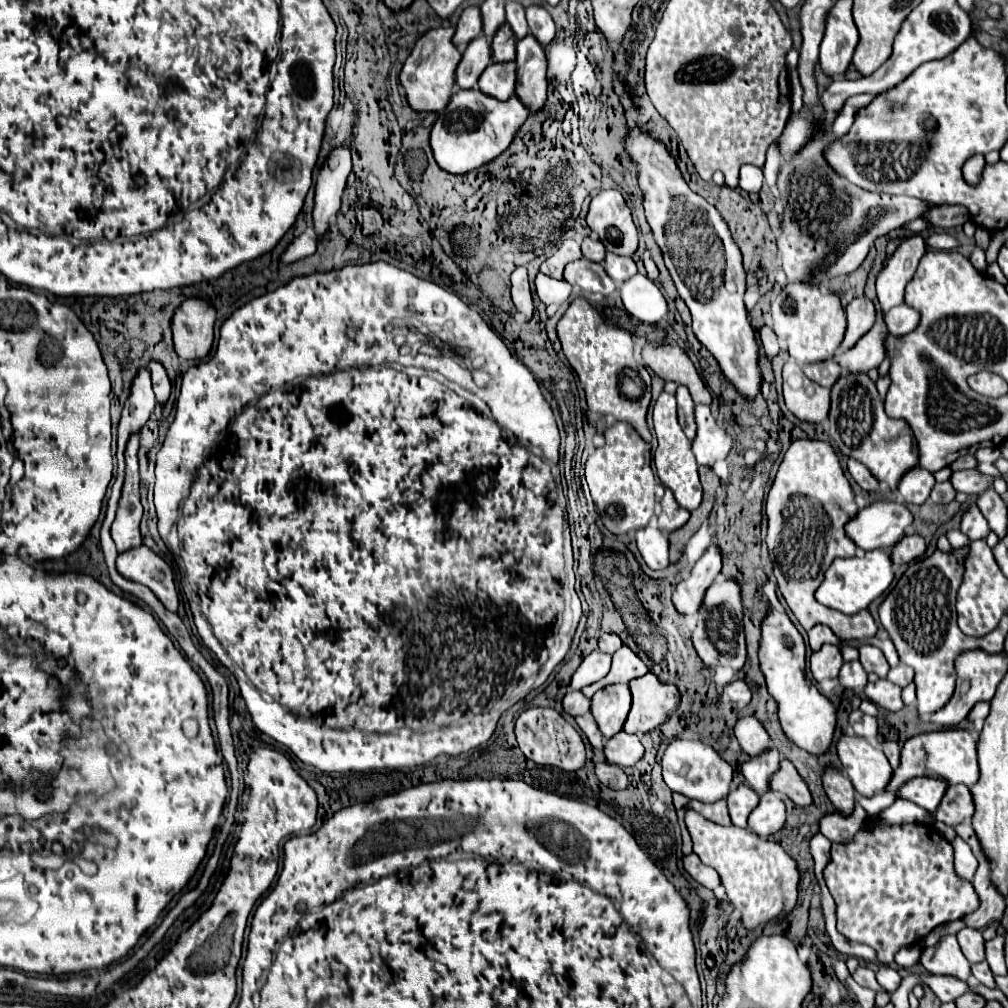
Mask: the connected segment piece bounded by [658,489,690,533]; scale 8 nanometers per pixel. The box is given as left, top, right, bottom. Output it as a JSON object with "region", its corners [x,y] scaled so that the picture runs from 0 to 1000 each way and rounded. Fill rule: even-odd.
{"region":[[[661,485],[659,493],[657,493],[657,509],[655,509],[655,513],[653,513],[653,523],[655,523],[655,527],[657,527],[657,529],[667,529],[667,527],[671,527],[673,523],[677,523],[677,521],[683,517],[683,513],[685,513],[685,509],[683,509],[681,505],[677,505],[677,503],[671,499],[667,487]]]}

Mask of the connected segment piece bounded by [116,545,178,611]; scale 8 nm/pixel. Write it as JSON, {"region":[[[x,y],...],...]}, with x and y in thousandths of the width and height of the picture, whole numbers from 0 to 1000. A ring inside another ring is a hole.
{"region":[[[139,541],[125,549],[119,549],[115,555],[115,563],[119,570],[123,570],[123,574],[127,572],[133,578],[145,580],[167,606],[177,604],[177,590],[173,582],[171,564],[151,545]]]}

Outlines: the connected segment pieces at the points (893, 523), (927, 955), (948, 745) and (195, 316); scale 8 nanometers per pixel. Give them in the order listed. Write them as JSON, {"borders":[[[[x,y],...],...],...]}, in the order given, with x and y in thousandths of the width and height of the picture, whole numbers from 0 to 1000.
{"borders":[[[[869,497],[855,505],[841,521],[839,529],[849,537],[851,545],[885,545],[907,513],[899,501],[887,497]]],[[[938,928],[927,939],[917,939],[913,955],[921,965],[944,967],[954,973],[958,973],[962,967],[962,955],[952,943],[952,938],[946,928]]],[[[938,723],[931,727],[915,727],[903,731],[895,741],[895,755],[893,761],[887,765],[881,783],[891,785],[901,773],[905,771],[929,771],[937,773],[940,779],[956,777],[964,781],[970,773],[970,755],[968,755],[968,735],[958,723]]],[[[185,297],[171,316],[173,344],[179,356],[196,358],[210,346],[214,309],[200,297]]]]}

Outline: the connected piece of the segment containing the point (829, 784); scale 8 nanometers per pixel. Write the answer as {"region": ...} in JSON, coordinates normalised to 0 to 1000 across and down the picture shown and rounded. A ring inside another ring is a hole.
{"region":[[[819,763],[815,775],[817,775],[817,785],[819,785],[821,793],[825,795],[825,799],[835,809],[843,809],[847,805],[849,785],[847,785],[845,777],[839,773],[839,769],[829,763]]]}

